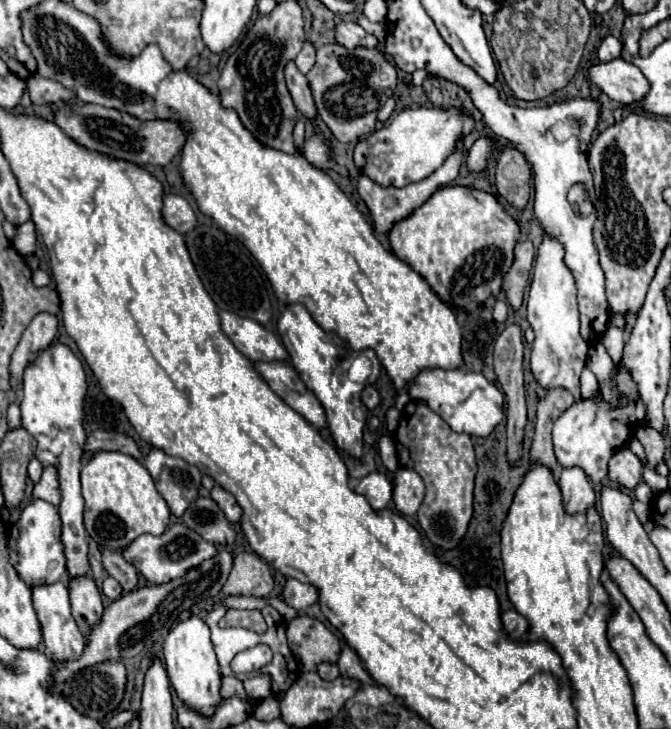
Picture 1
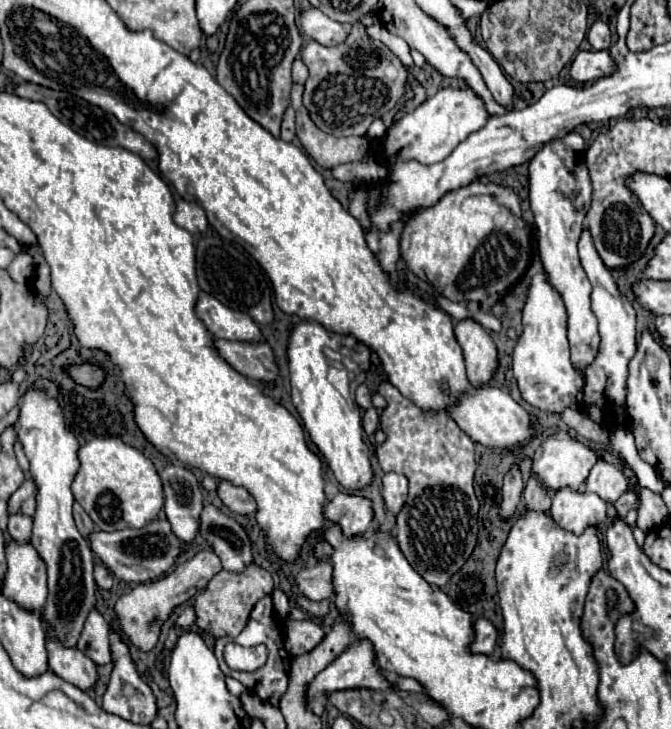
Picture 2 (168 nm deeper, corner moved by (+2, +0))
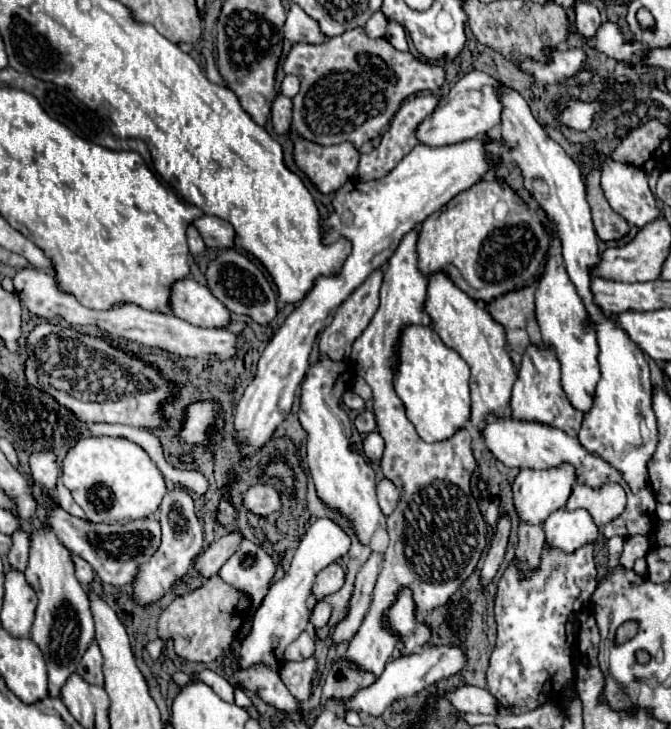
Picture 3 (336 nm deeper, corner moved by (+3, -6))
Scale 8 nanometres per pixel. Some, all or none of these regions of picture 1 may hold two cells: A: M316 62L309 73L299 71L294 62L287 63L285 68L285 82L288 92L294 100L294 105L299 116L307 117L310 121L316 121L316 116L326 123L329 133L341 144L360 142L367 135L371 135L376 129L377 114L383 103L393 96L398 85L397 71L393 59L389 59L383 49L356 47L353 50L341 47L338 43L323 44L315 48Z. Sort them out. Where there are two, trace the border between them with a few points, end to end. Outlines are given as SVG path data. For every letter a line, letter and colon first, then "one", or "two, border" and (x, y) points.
A: two, border (306, 74), (305, 77), (308, 81), (317, 112)

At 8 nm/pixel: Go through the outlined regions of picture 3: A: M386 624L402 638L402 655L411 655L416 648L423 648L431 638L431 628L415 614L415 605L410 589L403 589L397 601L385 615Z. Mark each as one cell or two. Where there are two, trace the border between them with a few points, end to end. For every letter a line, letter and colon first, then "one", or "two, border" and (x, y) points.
A: one

